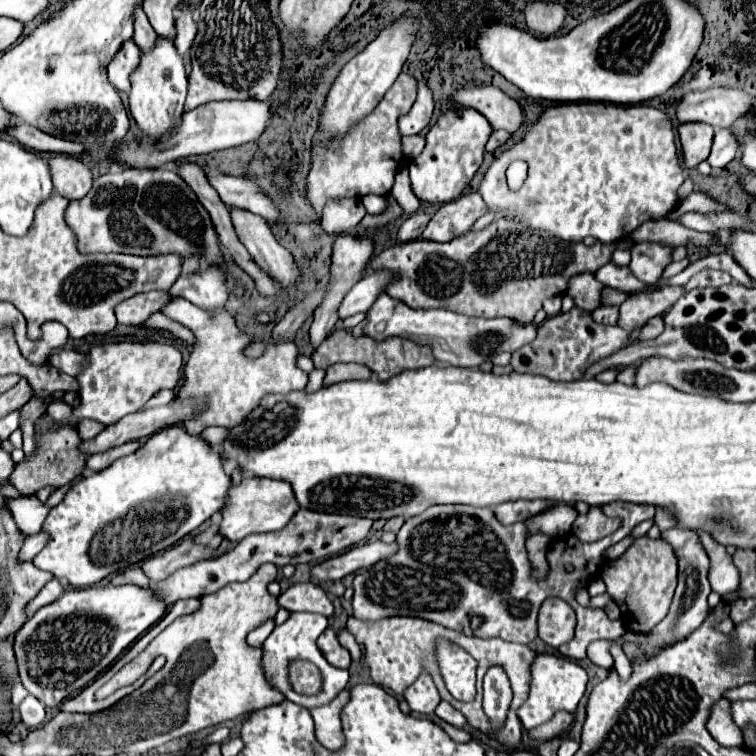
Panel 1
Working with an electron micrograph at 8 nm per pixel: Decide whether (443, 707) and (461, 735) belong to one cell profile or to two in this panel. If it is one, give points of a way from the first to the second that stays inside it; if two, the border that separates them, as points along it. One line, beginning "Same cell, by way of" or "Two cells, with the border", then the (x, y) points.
Two cells, with the border (434, 713), (436, 716), (438, 716), (438, 718), (444, 720), (444, 722), (447, 722), (452, 726), (464, 729)

